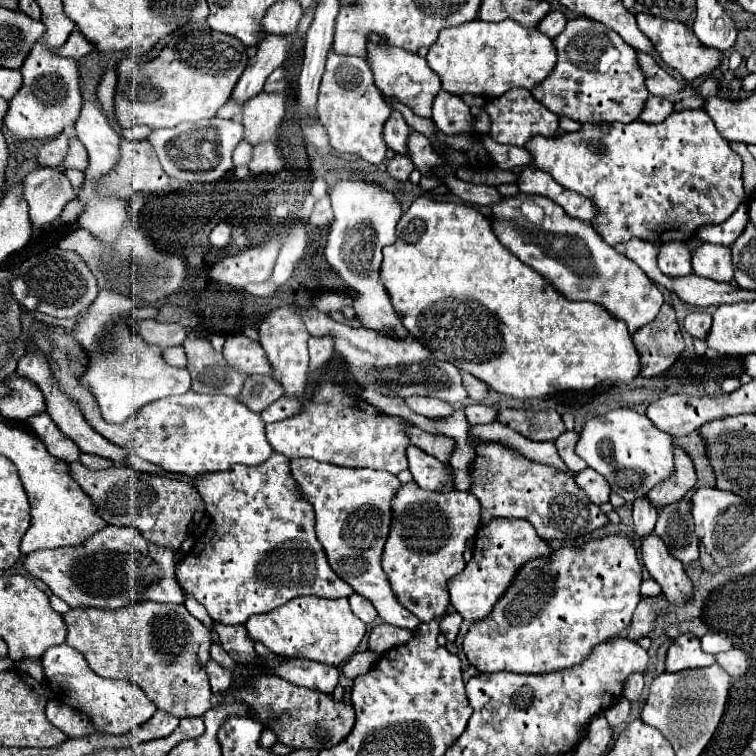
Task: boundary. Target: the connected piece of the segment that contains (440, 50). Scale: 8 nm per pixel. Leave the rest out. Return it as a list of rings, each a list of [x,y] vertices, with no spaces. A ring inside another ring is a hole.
[[[474,19],[470,23],[442,29],[438,41],[430,47],[426,57],[430,69],[442,79],[442,89],[448,93],[470,93],[482,99],[496,99],[508,89],[532,89],[556,65],[556,49],[538,29],[522,27],[516,21],[488,23]]]

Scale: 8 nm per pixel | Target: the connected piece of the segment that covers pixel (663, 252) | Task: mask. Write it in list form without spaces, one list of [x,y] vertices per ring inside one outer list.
[[[672,243],[672,245],[660,245],[660,253],[658,253],[658,267],[664,275],[670,277],[682,277],[686,273],[692,271],[692,263],[690,263],[692,255],[688,251],[686,243]]]

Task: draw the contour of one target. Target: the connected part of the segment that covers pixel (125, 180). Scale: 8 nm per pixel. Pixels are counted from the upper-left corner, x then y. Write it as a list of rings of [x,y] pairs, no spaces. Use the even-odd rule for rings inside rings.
[[[122,139],[120,149],[122,159],[114,167],[114,173],[106,177],[106,189],[110,189],[110,193],[130,199],[130,195],[138,191],[158,191],[170,183],[170,177],[164,173],[148,139]]]

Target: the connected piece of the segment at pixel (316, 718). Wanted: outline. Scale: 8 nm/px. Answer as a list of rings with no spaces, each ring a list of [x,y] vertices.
[[[254,677],[250,689],[234,689],[236,699],[244,701],[252,707],[252,717],[258,719],[262,725],[270,725],[278,733],[278,741],[284,745],[290,745],[294,749],[330,749],[338,743],[342,743],[348,733],[354,729],[354,707],[348,703],[334,701],[332,695],[318,693],[306,687],[298,687],[294,683],[282,681],[280,677]]]

